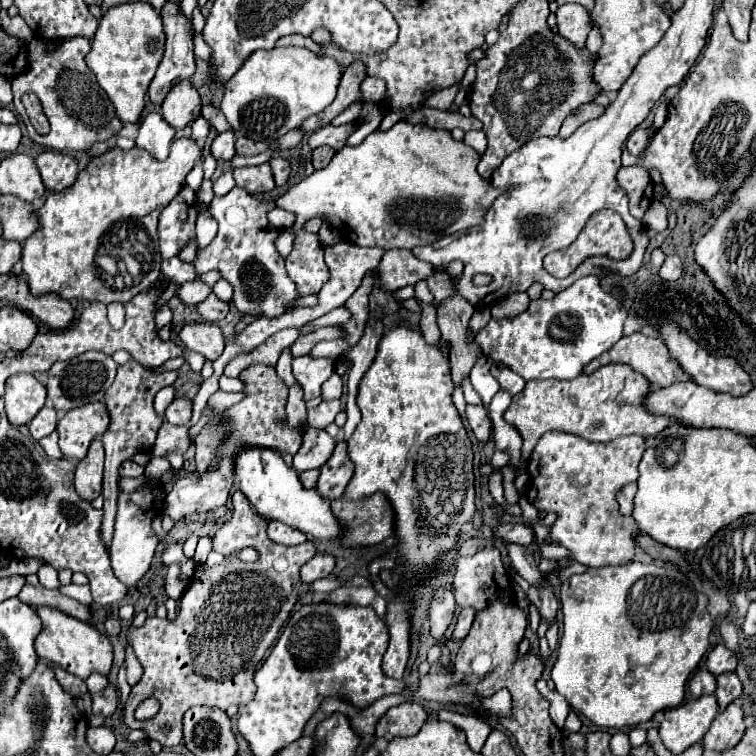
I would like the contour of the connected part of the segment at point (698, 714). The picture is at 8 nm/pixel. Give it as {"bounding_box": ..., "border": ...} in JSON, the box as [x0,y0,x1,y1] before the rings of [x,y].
{"bounding_box":[659,695,717,755],"border":[[[703,695],[675,709],[667,709],[665,721],[659,725],[663,745],[675,755],[683,753],[687,747],[703,739],[717,711],[715,695]]]}

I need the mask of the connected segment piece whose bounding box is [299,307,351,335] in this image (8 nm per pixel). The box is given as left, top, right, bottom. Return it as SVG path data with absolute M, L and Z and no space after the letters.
M339 307L311 321L311 323L307 323L307 325L304 325L299 331L301 331L301 335L309 335L309 333L313 333L313 331L317 331L317 329L321 327L344 324L350 317L351 314L346 308Z

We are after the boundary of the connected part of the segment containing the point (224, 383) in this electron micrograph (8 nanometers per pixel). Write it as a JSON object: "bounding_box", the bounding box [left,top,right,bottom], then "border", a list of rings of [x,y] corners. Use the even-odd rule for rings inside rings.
{"bounding_box":[219,375,245,392],"border":[[[222,375],[219,379],[219,388],[225,392],[241,392],[245,384],[239,378],[229,378]]]}

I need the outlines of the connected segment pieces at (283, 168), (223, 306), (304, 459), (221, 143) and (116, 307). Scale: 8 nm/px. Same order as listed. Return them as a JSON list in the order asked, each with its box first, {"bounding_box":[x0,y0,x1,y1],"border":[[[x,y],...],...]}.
[{"bounding_box":[269,157,291,187],"border":[[[273,157],[273,159],[269,161],[269,165],[271,165],[271,169],[273,169],[273,177],[275,177],[277,187],[285,185],[287,179],[289,179],[289,173],[291,173],[289,161],[285,161],[285,159],[281,159],[281,157]]]},{"bounding_box":[195,293,229,321],"border":[[[211,293],[205,301],[195,305],[195,309],[197,309],[199,317],[205,321],[221,321],[221,319],[225,319],[225,315],[229,311],[229,303],[223,303],[221,299],[217,299],[215,293]]]},{"bounding_box":[293,427,335,473],"border":[[[309,427],[303,433],[301,449],[293,455],[293,469],[297,473],[319,469],[331,457],[333,449],[335,449],[335,439],[327,431]]]},{"bounding_box":[211,131,235,161],"border":[[[223,131],[215,137],[213,145],[211,145],[211,155],[219,161],[231,161],[235,157],[235,137],[233,137],[233,131]]]},{"bounding_box":[107,303,125,329],"border":[[[111,303],[111,305],[107,305],[107,311],[109,311],[109,323],[111,323],[111,327],[119,329],[119,327],[123,325],[123,317],[125,317],[125,313],[123,313],[123,305],[119,305],[119,303]]]}]

